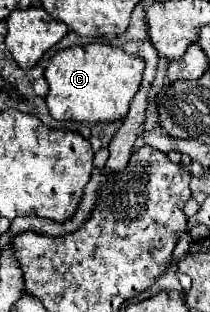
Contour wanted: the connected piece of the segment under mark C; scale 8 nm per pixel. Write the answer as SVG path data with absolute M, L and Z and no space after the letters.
M102 42L84 46L72 46L54 54L44 70L44 78L50 84L46 104L54 120L72 122L110 122L126 116L130 100L140 88L144 72L144 60L134 54L126 54L122 48L114 48Z

